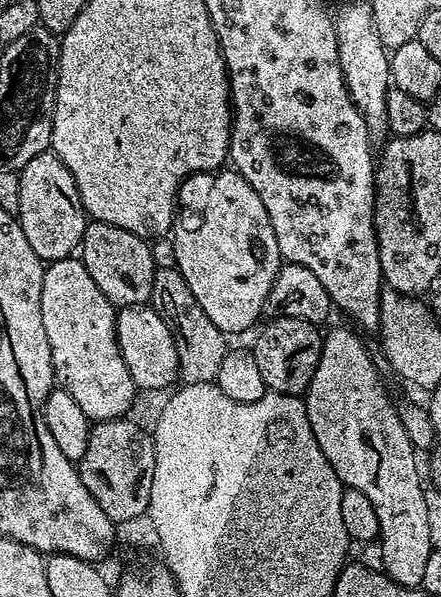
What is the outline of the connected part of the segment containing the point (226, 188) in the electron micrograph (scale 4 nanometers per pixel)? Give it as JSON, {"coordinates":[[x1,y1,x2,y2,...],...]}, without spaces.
{"coordinates":[[232,168,222,169,214,178,217,179,209,186,201,223,190,230,174,229,171,237,175,244,176,270,183,280,187,280,187,288,191,288,195,300,199,300,199,308,207,312,211,324,215,324,222,334,232,336,258,325,257,317,262,317,271,284,275,284,283,259,279,240,275,240,275,228,271,228,271,216,267,216,267,208,263,208,263,200,259,200,255,188,251,188,251,184,247,184,247,180,243,180,243,176]]}

